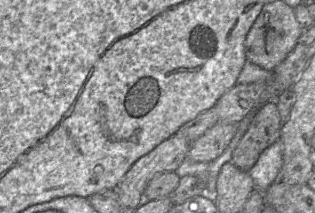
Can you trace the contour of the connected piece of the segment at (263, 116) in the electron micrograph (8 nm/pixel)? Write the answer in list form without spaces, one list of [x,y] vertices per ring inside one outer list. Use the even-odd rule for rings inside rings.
[[[276,100],[265,103],[252,119],[246,133],[233,151],[231,162],[249,172],[261,153],[280,140],[282,122]]]

